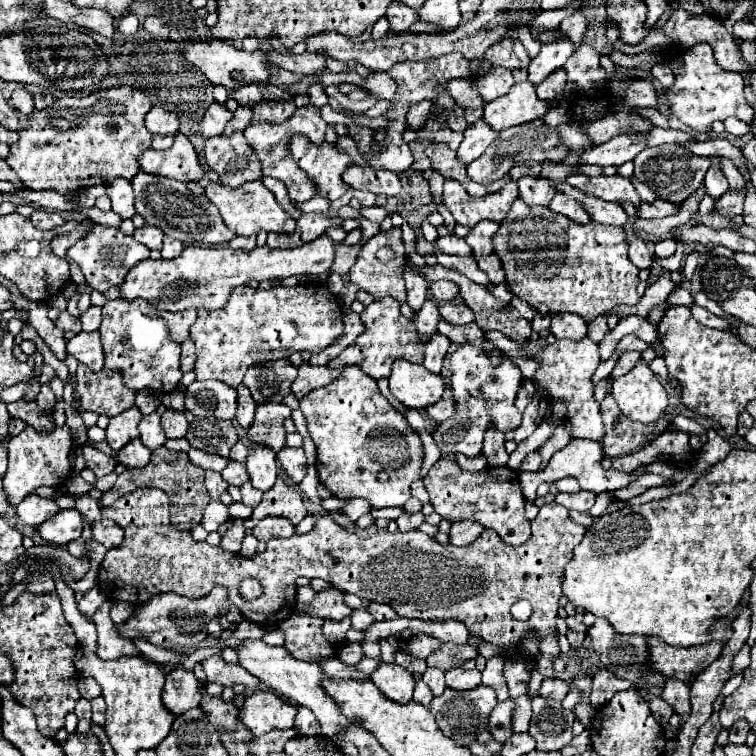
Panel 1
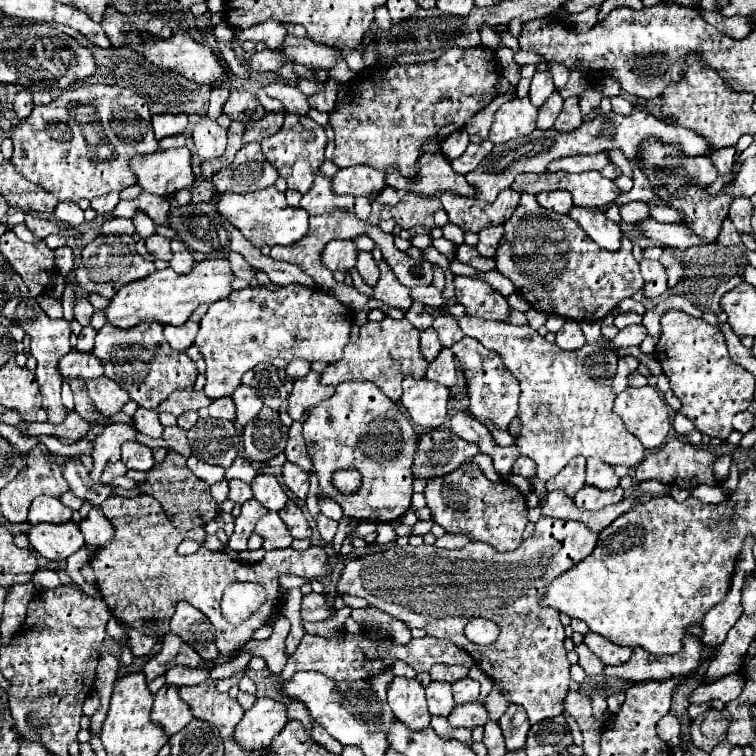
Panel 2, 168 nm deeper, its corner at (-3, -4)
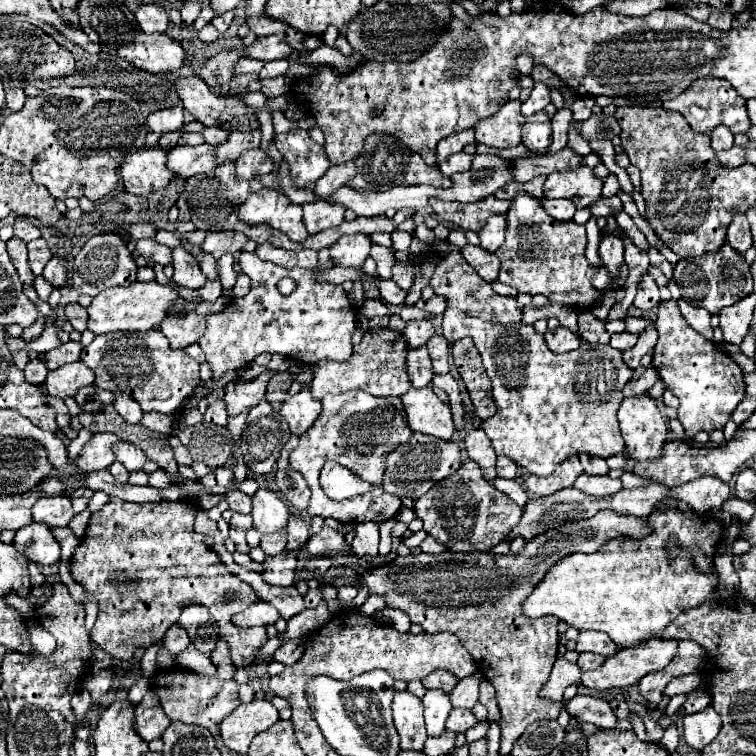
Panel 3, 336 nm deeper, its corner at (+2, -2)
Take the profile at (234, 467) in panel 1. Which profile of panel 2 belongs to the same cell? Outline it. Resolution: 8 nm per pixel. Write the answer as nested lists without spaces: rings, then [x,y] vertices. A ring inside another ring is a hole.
[[[231,479],[229,481],[229,499],[237,505],[243,505],[245,501],[253,499],[253,491],[251,491],[251,485],[239,481],[239,479]]]

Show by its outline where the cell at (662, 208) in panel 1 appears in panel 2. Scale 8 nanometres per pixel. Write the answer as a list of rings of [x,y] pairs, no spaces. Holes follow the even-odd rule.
[[[641,201],[625,203],[625,205],[619,207],[619,213],[621,213],[621,219],[625,223],[637,223],[637,221],[649,217],[649,205],[647,203],[641,203]]]

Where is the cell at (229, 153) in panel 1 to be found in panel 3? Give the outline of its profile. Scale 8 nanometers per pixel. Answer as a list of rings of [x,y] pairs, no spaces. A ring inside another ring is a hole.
[[[248,149],[236,159],[236,181],[252,181],[266,177],[274,169],[272,159],[262,149]]]

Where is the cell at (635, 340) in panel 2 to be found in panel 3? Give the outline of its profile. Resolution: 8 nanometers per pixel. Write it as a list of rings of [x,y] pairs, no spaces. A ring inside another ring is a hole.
[[[628,331],[614,333],[610,339],[610,347],[626,351],[626,349],[632,349],[636,345],[636,341],[638,341],[638,335],[634,335],[634,333],[628,333]]]

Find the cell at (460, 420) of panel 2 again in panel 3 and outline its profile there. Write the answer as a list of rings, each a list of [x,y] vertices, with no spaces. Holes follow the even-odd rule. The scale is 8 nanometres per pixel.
[[[472,429],[464,437],[464,447],[466,447],[468,457],[482,467],[484,479],[494,481],[494,477],[496,477],[496,453],[492,449],[492,443],[488,441],[488,435],[482,429]]]

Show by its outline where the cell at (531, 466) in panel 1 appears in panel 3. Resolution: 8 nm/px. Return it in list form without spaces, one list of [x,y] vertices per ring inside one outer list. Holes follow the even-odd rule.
[[[498,457],[496,471],[498,471],[498,477],[514,479],[518,475],[518,471],[520,471],[520,465],[516,465],[516,461],[512,461],[510,457]]]

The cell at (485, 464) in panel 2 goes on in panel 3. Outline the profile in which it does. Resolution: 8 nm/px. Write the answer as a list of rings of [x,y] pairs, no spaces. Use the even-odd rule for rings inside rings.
[[[496,477],[496,479],[494,479],[494,487],[496,487],[498,491],[506,493],[506,495],[508,495],[514,503],[518,503],[520,507],[524,507],[526,501],[528,501],[528,491],[522,489],[520,483],[516,483],[516,481],[506,481],[506,479]]]

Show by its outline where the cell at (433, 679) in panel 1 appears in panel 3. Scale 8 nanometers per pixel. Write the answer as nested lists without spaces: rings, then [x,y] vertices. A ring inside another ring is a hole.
[[[428,689],[426,695],[422,697],[422,703],[424,703],[424,719],[428,735],[440,735],[452,709],[448,695],[440,693],[440,689]]]

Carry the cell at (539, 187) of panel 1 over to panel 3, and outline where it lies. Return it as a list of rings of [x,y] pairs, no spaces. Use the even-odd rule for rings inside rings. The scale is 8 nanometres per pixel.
[[[544,197],[542,205],[548,211],[548,215],[558,219],[558,221],[570,221],[574,217],[574,213],[576,213],[576,207],[568,199],[546,199]]]

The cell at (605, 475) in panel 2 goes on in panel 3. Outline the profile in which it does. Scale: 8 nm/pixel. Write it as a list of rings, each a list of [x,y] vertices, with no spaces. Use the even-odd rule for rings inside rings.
[[[582,453],[580,463],[584,467],[584,473],[588,473],[588,475],[608,475],[608,465],[600,457],[592,457],[592,455]]]

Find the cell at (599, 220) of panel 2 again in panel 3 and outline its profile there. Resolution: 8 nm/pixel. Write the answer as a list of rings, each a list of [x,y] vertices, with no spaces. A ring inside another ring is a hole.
[[[602,237],[600,239],[600,257],[604,267],[610,271],[612,277],[616,277],[618,267],[624,261],[624,245],[618,237]]]

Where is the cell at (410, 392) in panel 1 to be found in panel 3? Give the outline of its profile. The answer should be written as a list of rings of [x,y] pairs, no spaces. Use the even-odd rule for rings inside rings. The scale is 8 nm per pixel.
[[[410,389],[402,397],[406,421],[412,431],[420,431],[438,439],[452,439],[454,421],[450,407],[430,389]]]

